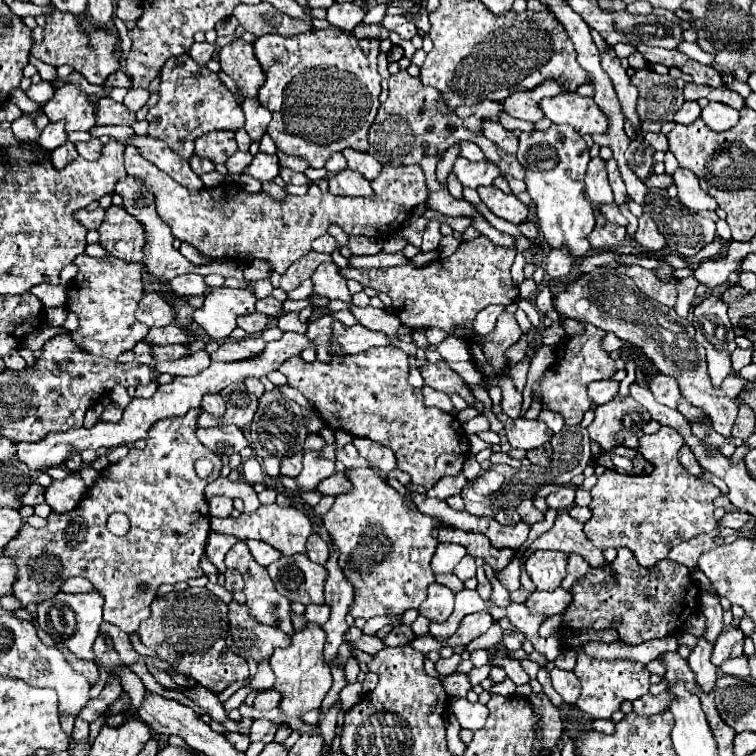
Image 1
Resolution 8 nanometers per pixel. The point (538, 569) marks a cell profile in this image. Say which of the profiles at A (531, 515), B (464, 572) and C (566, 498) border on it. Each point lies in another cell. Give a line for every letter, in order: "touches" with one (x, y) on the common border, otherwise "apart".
A: apart
B: apart
C: apart

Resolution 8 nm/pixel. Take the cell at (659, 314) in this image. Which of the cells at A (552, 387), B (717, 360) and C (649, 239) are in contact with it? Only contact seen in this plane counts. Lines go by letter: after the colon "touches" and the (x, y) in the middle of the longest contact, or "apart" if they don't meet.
A: touches (595, 326)
B: touches (706, 360)
C: apart

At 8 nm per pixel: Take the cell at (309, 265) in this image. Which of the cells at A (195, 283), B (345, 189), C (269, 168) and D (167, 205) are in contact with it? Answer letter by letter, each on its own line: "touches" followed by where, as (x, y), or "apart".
A: apart
B: apart
C: apart
D: touches (295, 261)

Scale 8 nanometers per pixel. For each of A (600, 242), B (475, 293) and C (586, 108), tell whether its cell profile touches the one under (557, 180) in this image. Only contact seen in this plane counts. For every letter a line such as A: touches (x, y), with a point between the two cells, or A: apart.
A: touches (591, 231)
B: apart
C: touches (570, 127)

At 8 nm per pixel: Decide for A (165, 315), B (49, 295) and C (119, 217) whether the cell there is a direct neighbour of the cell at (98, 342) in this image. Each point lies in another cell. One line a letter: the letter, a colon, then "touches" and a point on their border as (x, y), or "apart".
A: touches (136, 310)
B: touches (65, 296)
C: touches (125, 259)

